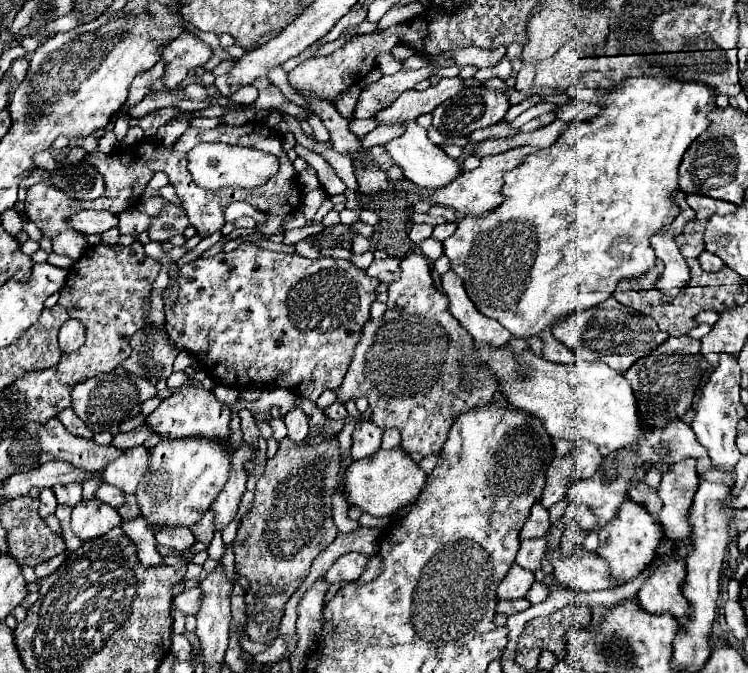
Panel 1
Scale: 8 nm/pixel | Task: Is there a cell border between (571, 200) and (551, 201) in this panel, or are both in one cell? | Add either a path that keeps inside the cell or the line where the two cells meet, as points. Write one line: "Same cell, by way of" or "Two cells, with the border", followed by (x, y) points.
Same cell, by way of (561, 201)

